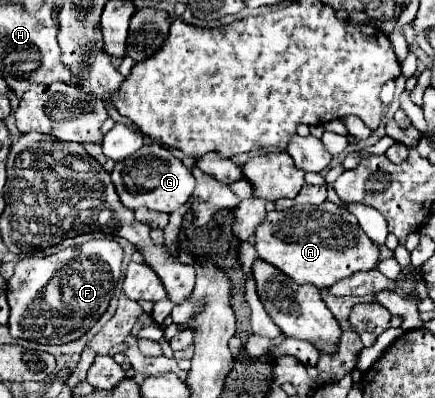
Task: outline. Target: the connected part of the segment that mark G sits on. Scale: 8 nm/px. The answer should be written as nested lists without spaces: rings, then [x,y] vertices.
[[[157,143],[143,145],[139,151],[129,155],[129,159],[115,163],[115,169],[111,171],[111,179],[115,183],[121,203],[125,207],[129,207],[129,209],[147,207],[147,209],[163,211],[163,213],[171,213],[171,211],[183,207],[195,187],[193,173],[179,159],[175,159],[165,147],[161,147]]]

